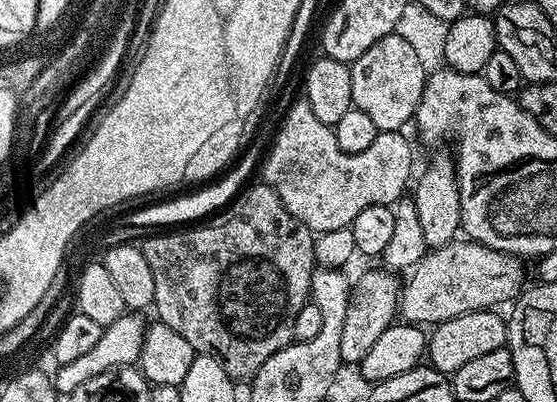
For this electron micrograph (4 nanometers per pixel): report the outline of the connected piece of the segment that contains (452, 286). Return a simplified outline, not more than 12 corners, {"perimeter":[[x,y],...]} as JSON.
{"perimeter":[[467,238],[431,249],[400,290],[430,328],[513,303],[527,263]]}

